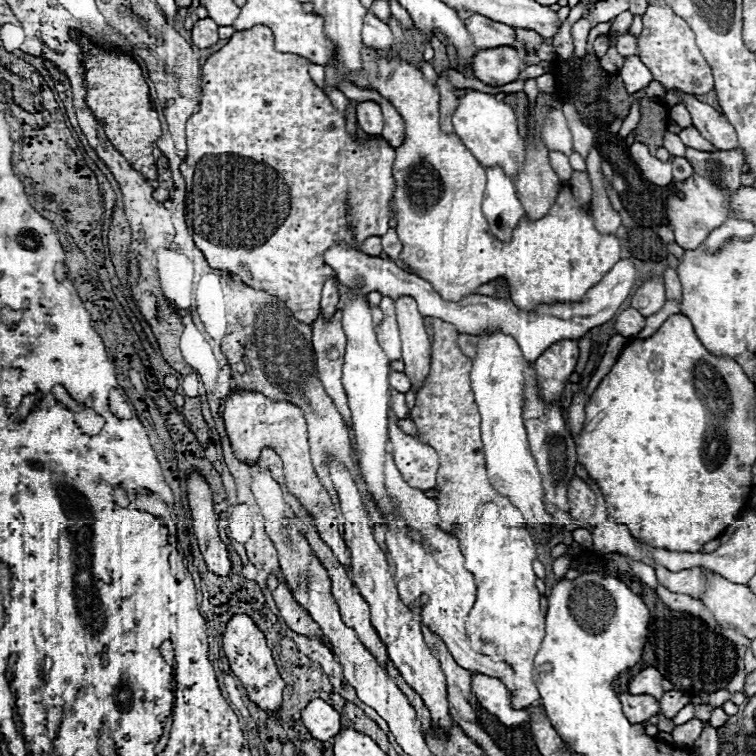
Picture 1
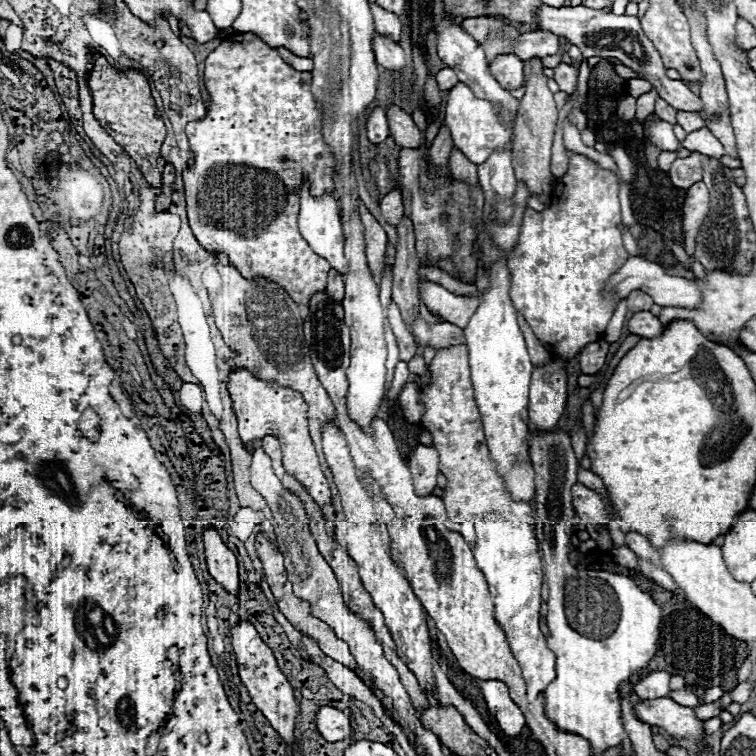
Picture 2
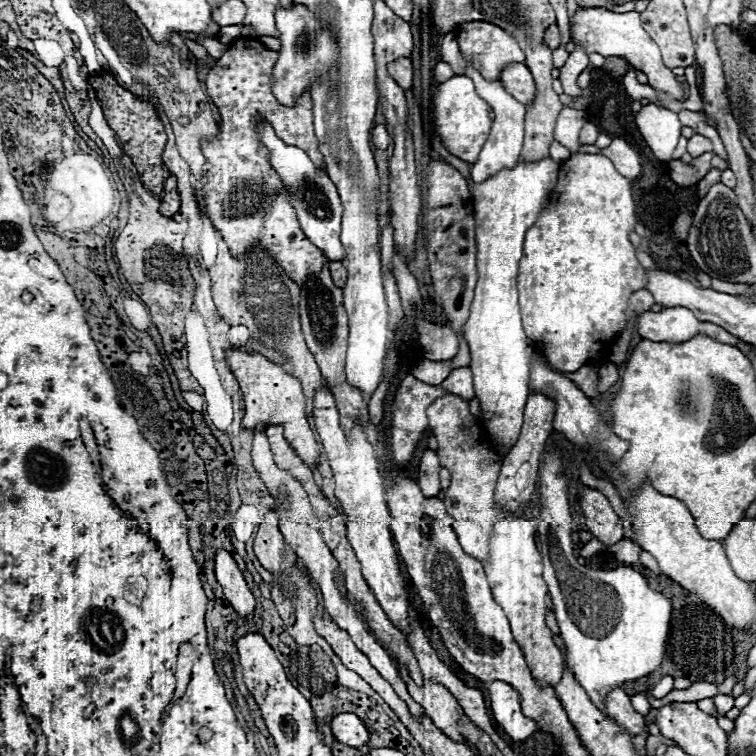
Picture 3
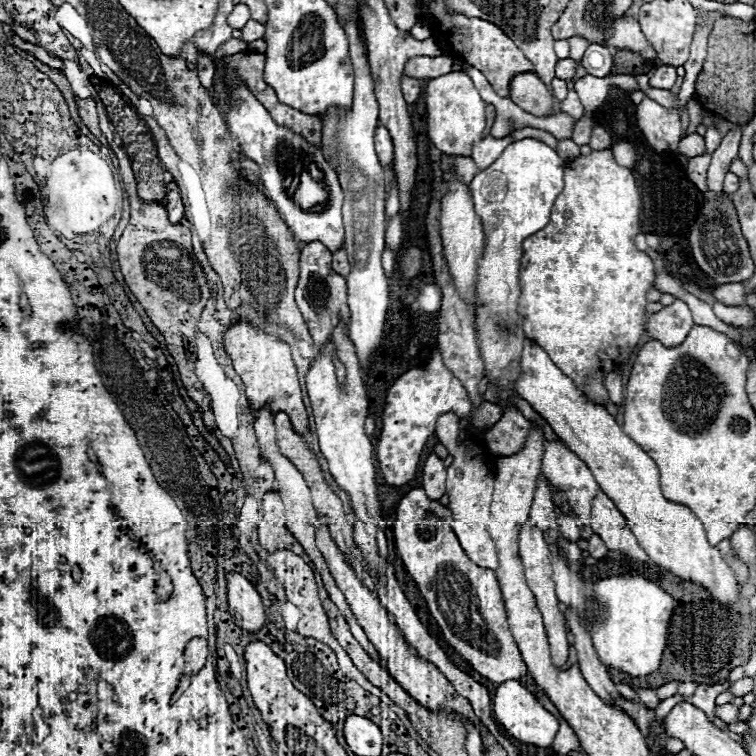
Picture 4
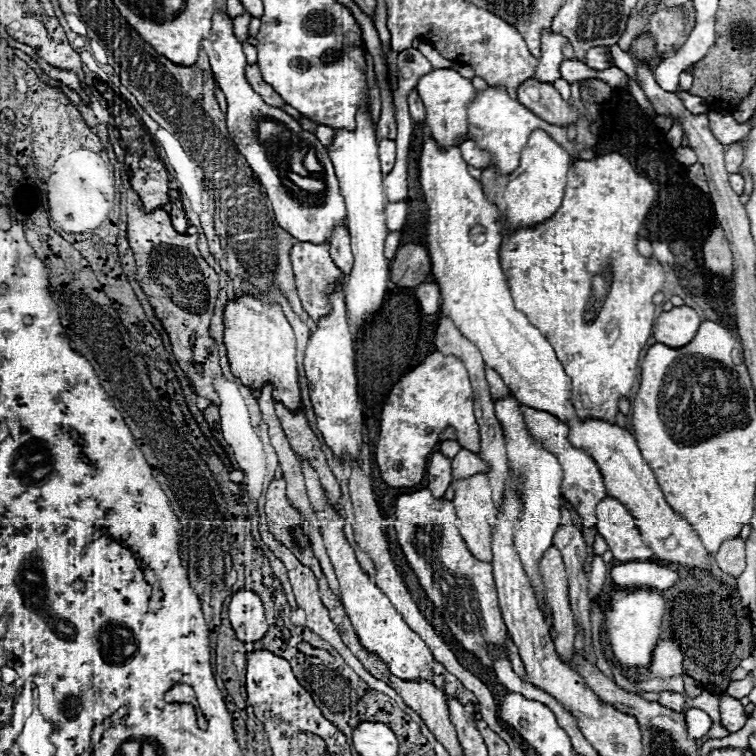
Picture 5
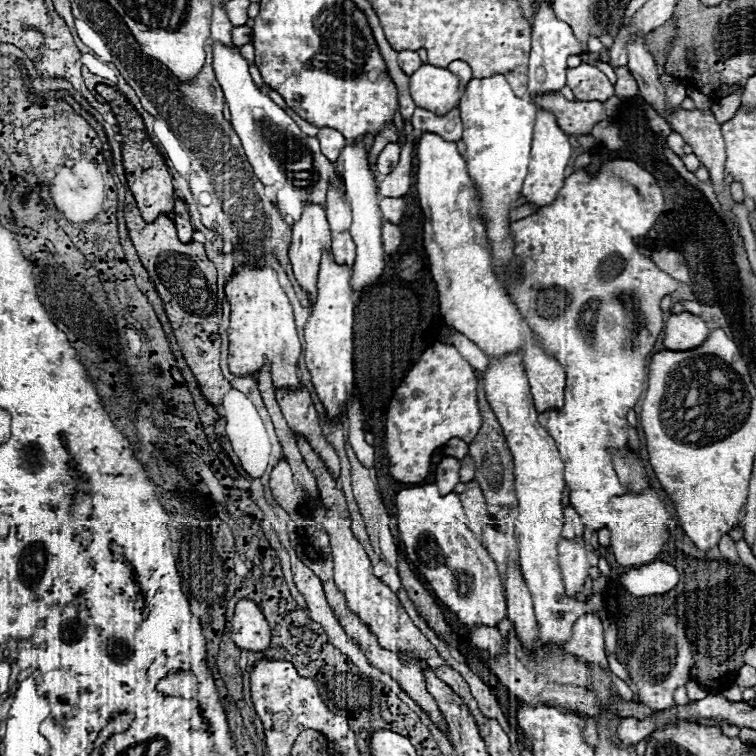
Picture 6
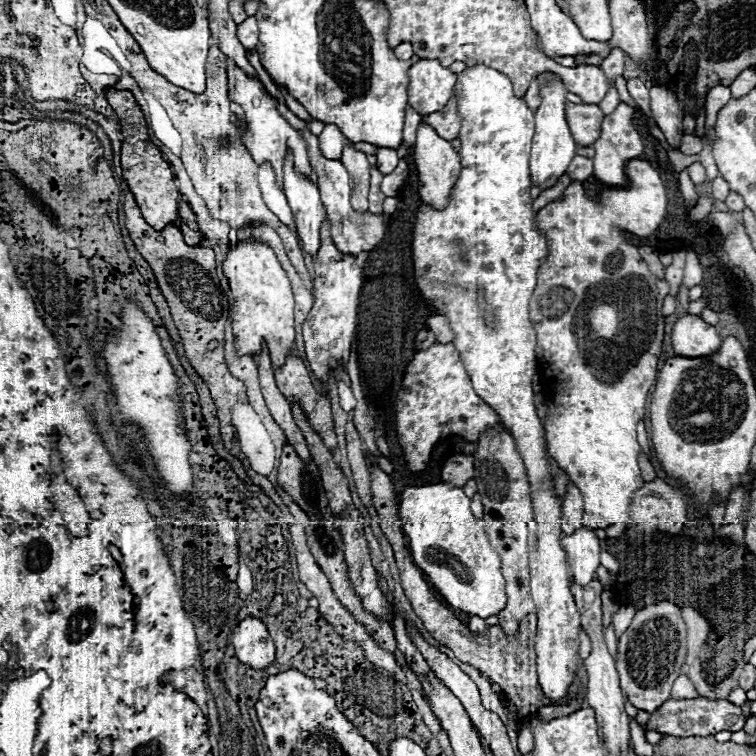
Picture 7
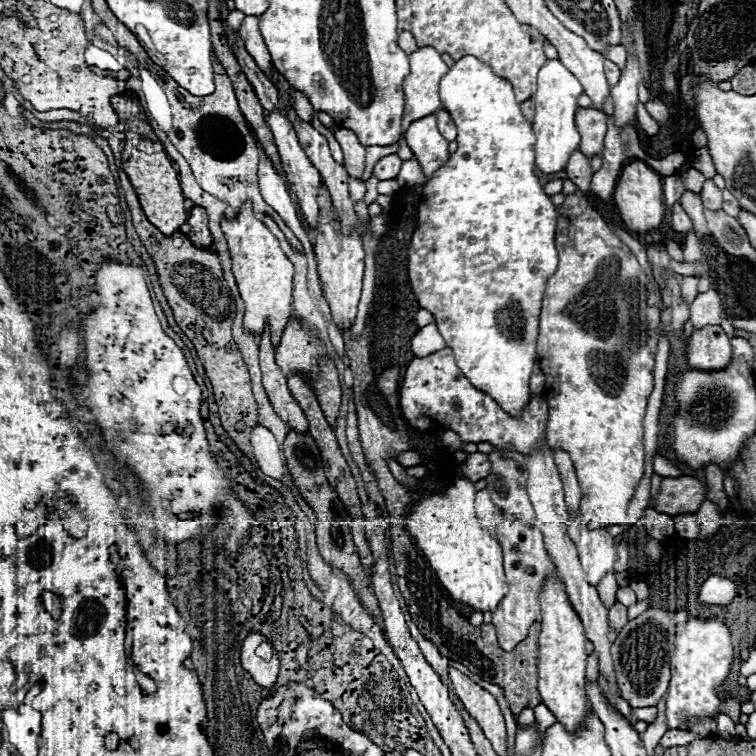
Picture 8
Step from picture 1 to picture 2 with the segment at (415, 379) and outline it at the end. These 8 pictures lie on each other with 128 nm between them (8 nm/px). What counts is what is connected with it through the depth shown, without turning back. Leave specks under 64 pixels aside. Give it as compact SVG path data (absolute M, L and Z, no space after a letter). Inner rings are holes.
M402 218L396 226L398 230L398 246L396 246L396 262L392 266L394 282L392 282L392 302L400 308L406 328L412 332L412 322L418 316L418 274L420 260L414 250L414 230L410 218Z

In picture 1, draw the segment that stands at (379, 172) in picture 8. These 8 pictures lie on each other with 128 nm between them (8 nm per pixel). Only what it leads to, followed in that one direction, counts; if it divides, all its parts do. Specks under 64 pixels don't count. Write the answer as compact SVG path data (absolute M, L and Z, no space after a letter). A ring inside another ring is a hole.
M358 102L356 104L356 118L358 118L360 128L366 134L372 134L372 136L382 134L384 118L382 118L380 106L376 102Z

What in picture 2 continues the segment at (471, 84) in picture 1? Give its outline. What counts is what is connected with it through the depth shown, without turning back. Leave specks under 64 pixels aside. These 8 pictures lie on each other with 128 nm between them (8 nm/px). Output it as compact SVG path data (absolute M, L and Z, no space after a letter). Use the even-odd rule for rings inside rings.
M450 68L440 70L440 72L436 74L436 80L438 80L440 90L450 90L450 88L454 88L454 86L460 82L460 80L458 80L458 76L456 76Z

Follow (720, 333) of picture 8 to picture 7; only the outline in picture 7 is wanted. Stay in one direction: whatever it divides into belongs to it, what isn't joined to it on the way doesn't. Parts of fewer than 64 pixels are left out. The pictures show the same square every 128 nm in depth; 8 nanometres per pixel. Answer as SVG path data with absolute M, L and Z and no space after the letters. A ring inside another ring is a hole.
M682 316L672 328L672 346L678 356L710 356L720 342L716 328L698 316Z

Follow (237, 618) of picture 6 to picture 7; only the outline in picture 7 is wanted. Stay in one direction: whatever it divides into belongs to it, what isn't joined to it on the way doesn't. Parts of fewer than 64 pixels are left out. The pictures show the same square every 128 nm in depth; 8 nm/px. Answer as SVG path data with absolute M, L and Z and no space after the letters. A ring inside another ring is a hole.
M256 616L244 618L232 634L232 644L240 662L250 664L256 670L268 668L274 662L274 644L264 622Z

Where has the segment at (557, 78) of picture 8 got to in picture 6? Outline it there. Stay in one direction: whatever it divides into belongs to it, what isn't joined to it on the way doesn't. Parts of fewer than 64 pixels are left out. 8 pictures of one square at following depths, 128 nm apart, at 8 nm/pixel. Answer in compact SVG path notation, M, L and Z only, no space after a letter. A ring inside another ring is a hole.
M546 110L538 112L536 118L536 126L534 126L534 140L532 140L532 158L530 158L530 166L528 166L528 176L522 184L522 192L520 196L526 198L526 204L536 206L538 210L542 206L548 206L556 200L558 192L564 186L564 170L568 166L572 154L572 146L568 144L568 134L560 130L560 126L556 124L554 116Z

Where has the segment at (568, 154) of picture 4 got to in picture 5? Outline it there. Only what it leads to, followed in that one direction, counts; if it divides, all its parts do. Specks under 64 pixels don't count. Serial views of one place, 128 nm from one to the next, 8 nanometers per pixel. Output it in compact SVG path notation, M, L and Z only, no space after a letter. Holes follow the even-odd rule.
M486 88L486 90L478 92L478 96L470 102L468 120L470 120L470 128L468 128L470 140L474 140L480 148L488 150L492 154L490 166L496 166L504 174L518 168L518 156L526 144L526 136L530 136L530 132L534 132L534 130L548 132L572 158L576 156L576 144L572 140L568 140L566 128L540 120L530 110L526 110L518 100L512 100L504 92L504 88Z

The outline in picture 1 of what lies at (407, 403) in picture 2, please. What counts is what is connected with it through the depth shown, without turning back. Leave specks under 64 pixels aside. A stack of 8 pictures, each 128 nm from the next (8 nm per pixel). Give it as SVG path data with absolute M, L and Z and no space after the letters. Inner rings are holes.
M390 388L390 406L394 410L394 414L398 418L408 418L408 408L406 408L406 402L404 402L404 394Z

